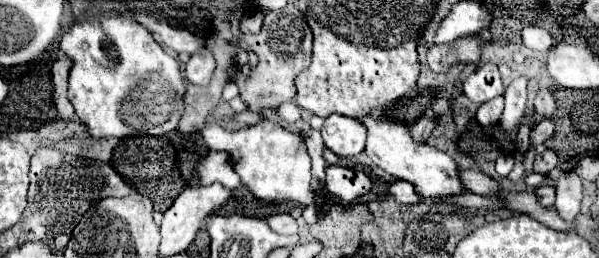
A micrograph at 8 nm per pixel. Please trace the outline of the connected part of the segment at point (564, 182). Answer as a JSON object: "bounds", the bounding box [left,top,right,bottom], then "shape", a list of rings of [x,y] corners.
{"bounds":[555,172,583,222],"shape":[[[567,172],[561,174],[555,182],[555,192],[557,192],[557,210],[561,214],[563,220],[573,222],[575,216],[579,214],[581,208],[581,200],[583,200],[583,182],[575,172]]]}

